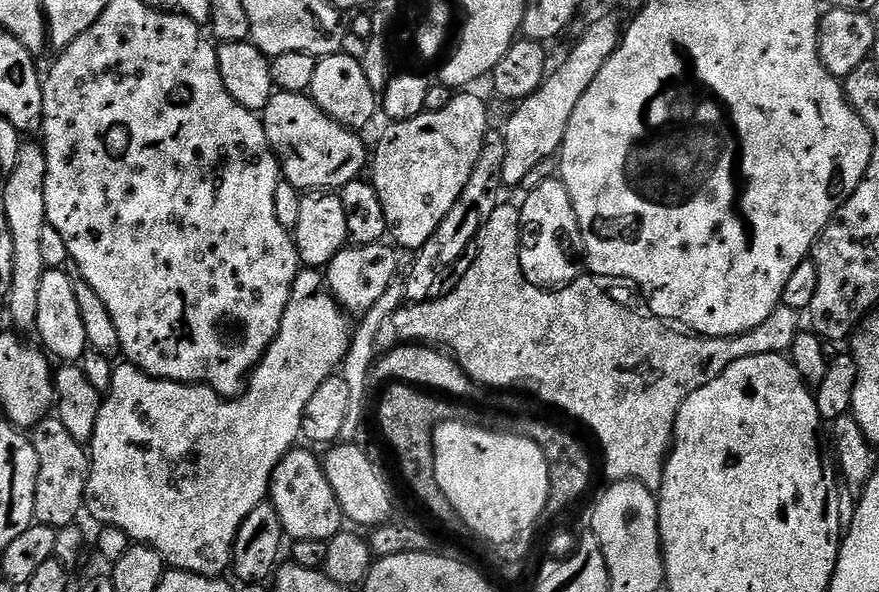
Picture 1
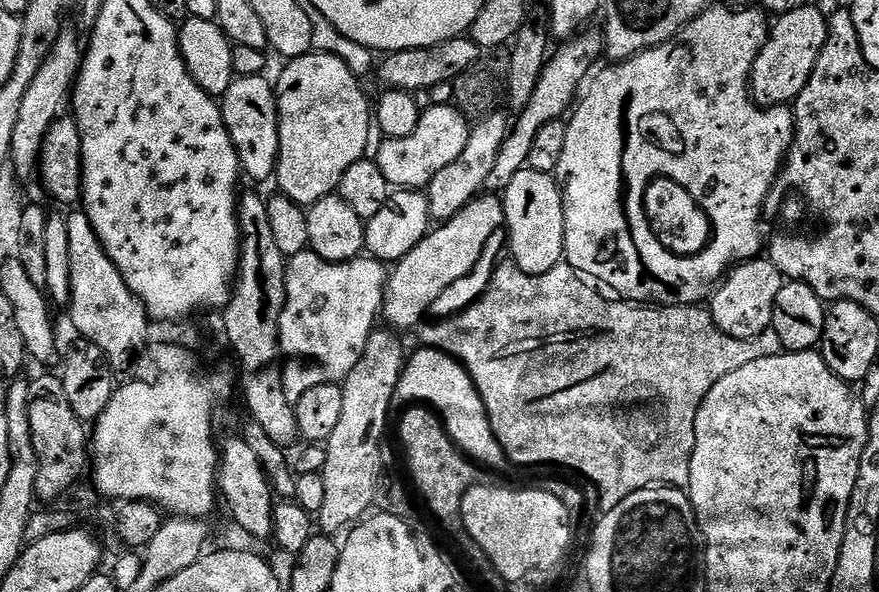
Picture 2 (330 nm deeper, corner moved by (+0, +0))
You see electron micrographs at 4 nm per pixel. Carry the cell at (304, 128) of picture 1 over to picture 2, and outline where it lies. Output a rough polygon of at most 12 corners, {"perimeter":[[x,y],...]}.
{"perimeter":[[232,81],[224,124],[245,177],[273,179],[280,153],[274,84]]}

